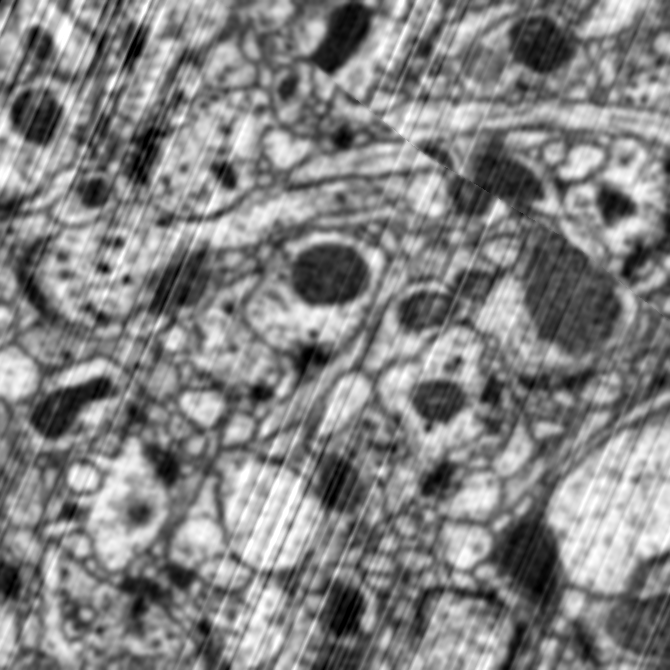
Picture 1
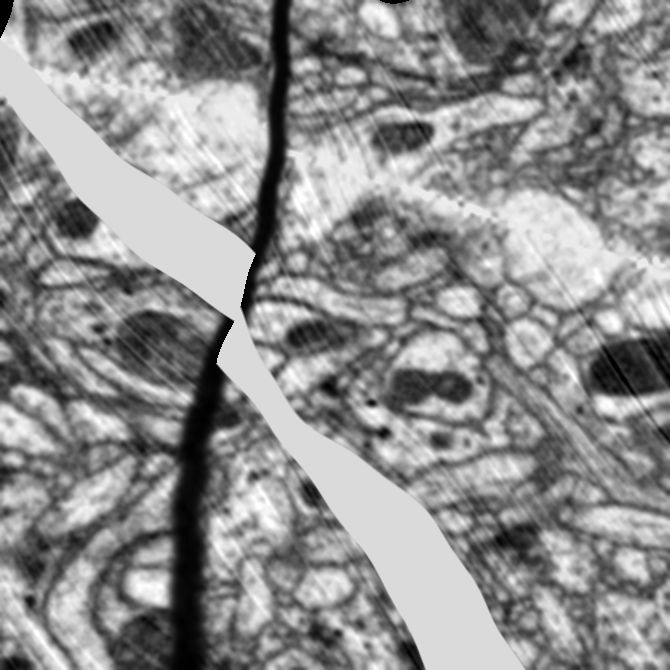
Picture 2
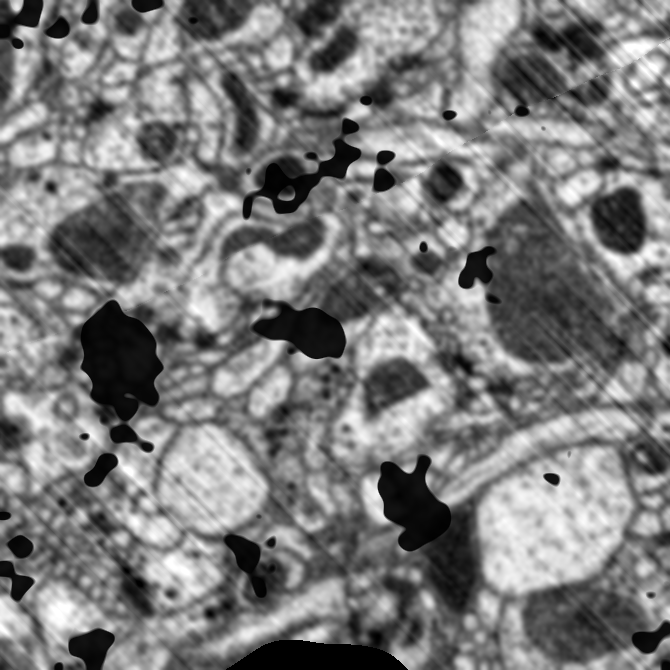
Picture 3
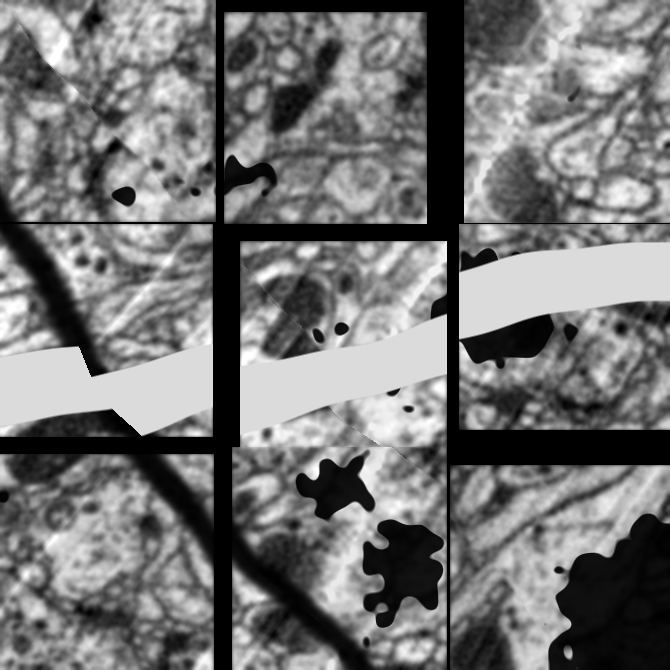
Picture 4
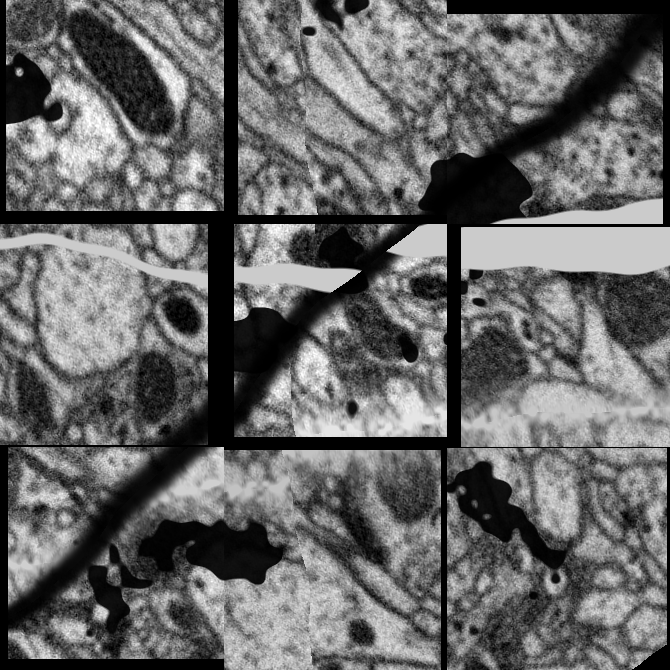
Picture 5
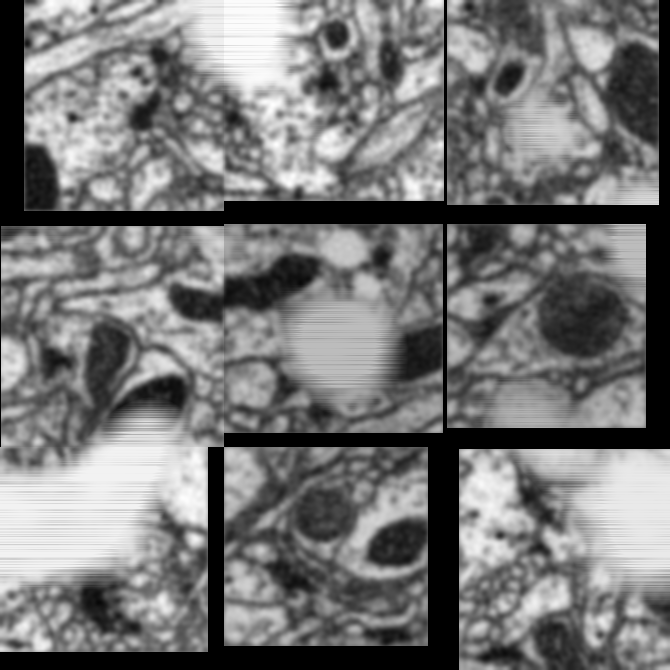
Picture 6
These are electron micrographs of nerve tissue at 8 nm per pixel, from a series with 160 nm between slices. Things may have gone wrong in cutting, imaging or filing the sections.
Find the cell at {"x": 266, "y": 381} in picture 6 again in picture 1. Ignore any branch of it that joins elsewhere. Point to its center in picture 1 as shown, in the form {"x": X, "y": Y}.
{"x": 205, "y": 409}

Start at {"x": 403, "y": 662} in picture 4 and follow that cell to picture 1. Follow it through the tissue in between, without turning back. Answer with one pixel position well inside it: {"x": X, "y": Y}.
{"x": 466, "y": 545}

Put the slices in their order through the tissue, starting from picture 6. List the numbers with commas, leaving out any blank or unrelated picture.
6, 2, 5, 4, 1, 3

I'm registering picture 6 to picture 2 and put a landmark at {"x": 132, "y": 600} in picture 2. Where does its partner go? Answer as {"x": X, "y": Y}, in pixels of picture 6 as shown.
{"x": 554, "y": 72}

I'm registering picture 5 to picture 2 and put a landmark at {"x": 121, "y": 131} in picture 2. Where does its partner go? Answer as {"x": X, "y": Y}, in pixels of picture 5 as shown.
{"x": 322, "y": 665}

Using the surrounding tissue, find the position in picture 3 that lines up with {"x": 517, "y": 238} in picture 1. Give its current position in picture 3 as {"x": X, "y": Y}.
{"x": 482, "y": 218}

